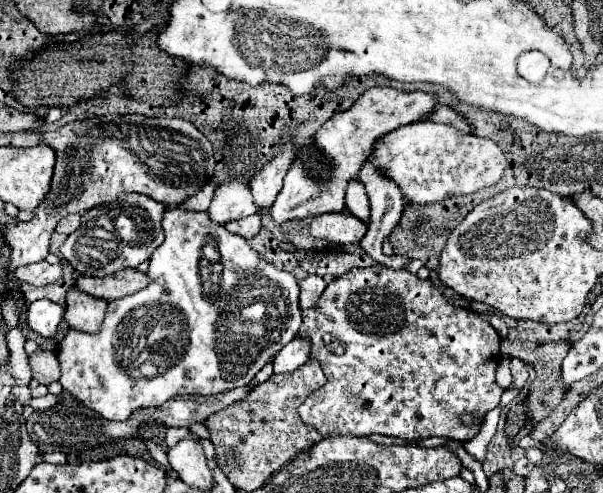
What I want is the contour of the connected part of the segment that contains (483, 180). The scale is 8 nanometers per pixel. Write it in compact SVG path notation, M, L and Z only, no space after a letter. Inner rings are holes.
M412 123L384 135L374 145L374 165L394 179L404 197L412 203L436 203L452 195L474 193L500 181L508 161L502 149L490 141L470 133L458 133L440 123Z

